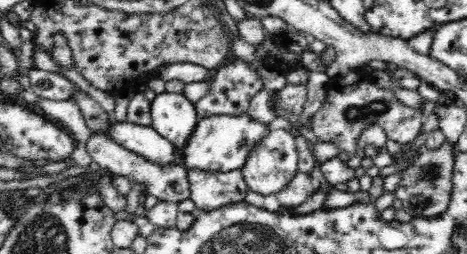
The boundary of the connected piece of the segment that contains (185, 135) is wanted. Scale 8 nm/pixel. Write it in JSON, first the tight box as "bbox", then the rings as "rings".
{"bbox":[151,91,199,151],"rings":[[[165,91],[151,102],[151,126],[178,151],[185,149],[199,120],[194,103],[183,94]]]}

